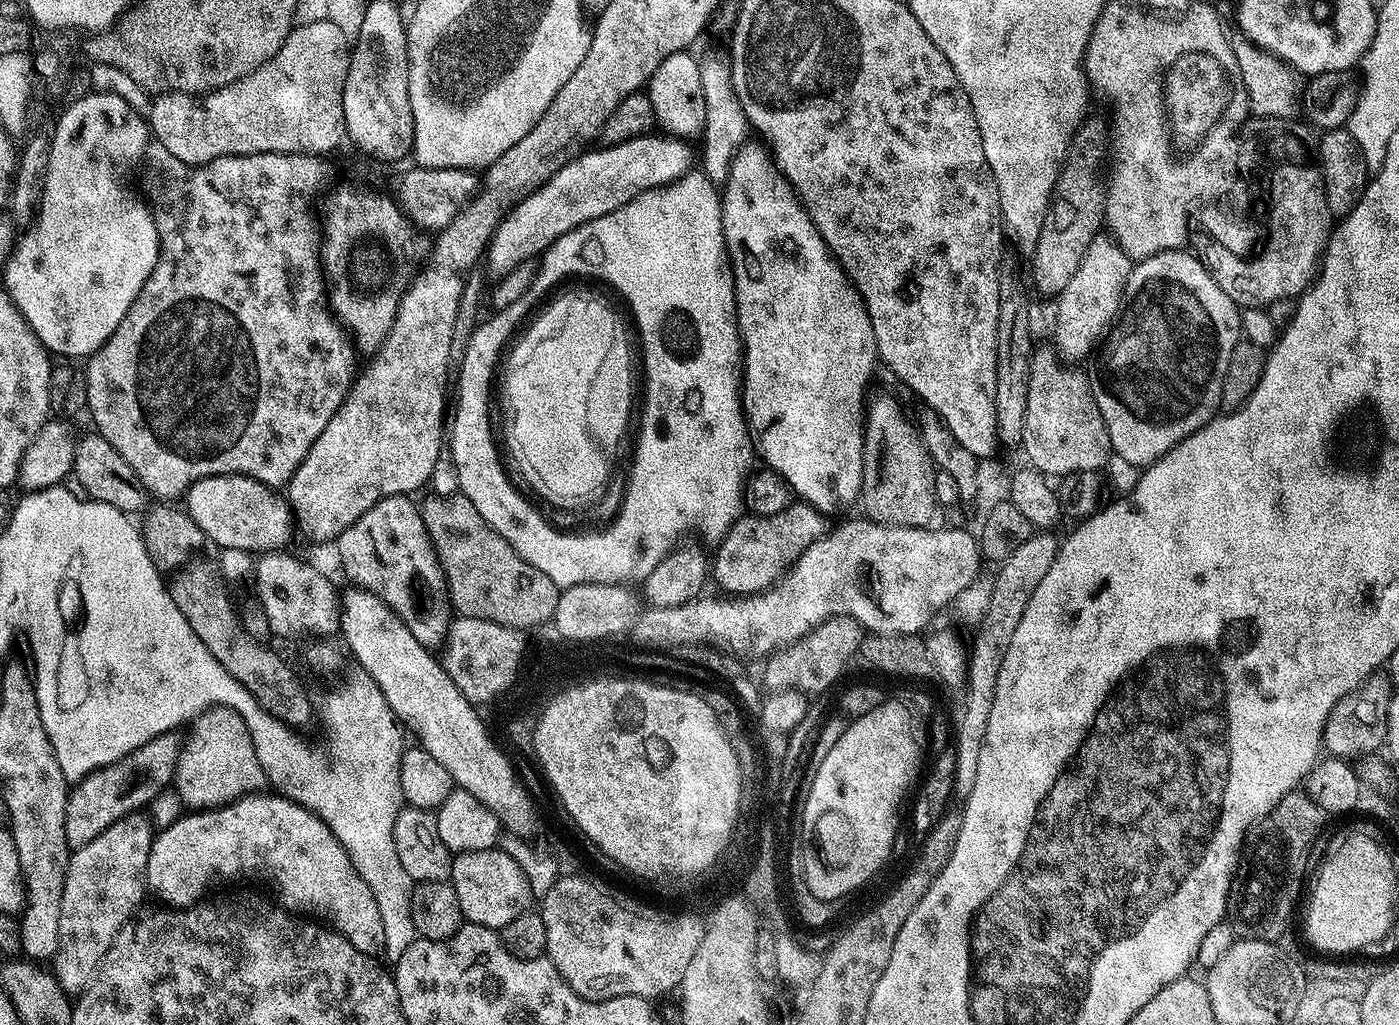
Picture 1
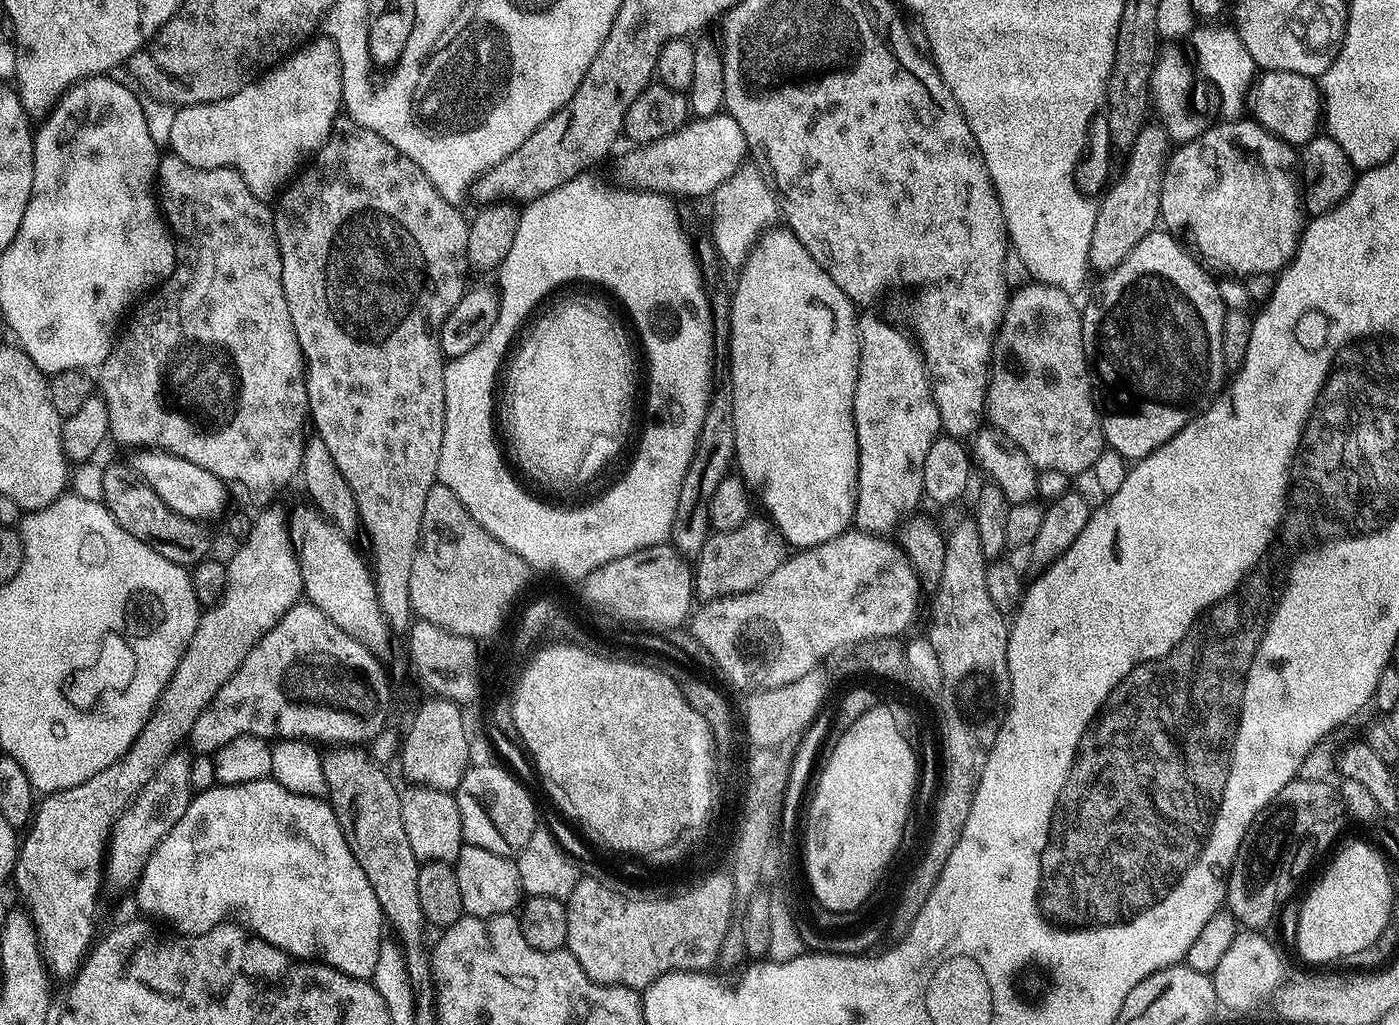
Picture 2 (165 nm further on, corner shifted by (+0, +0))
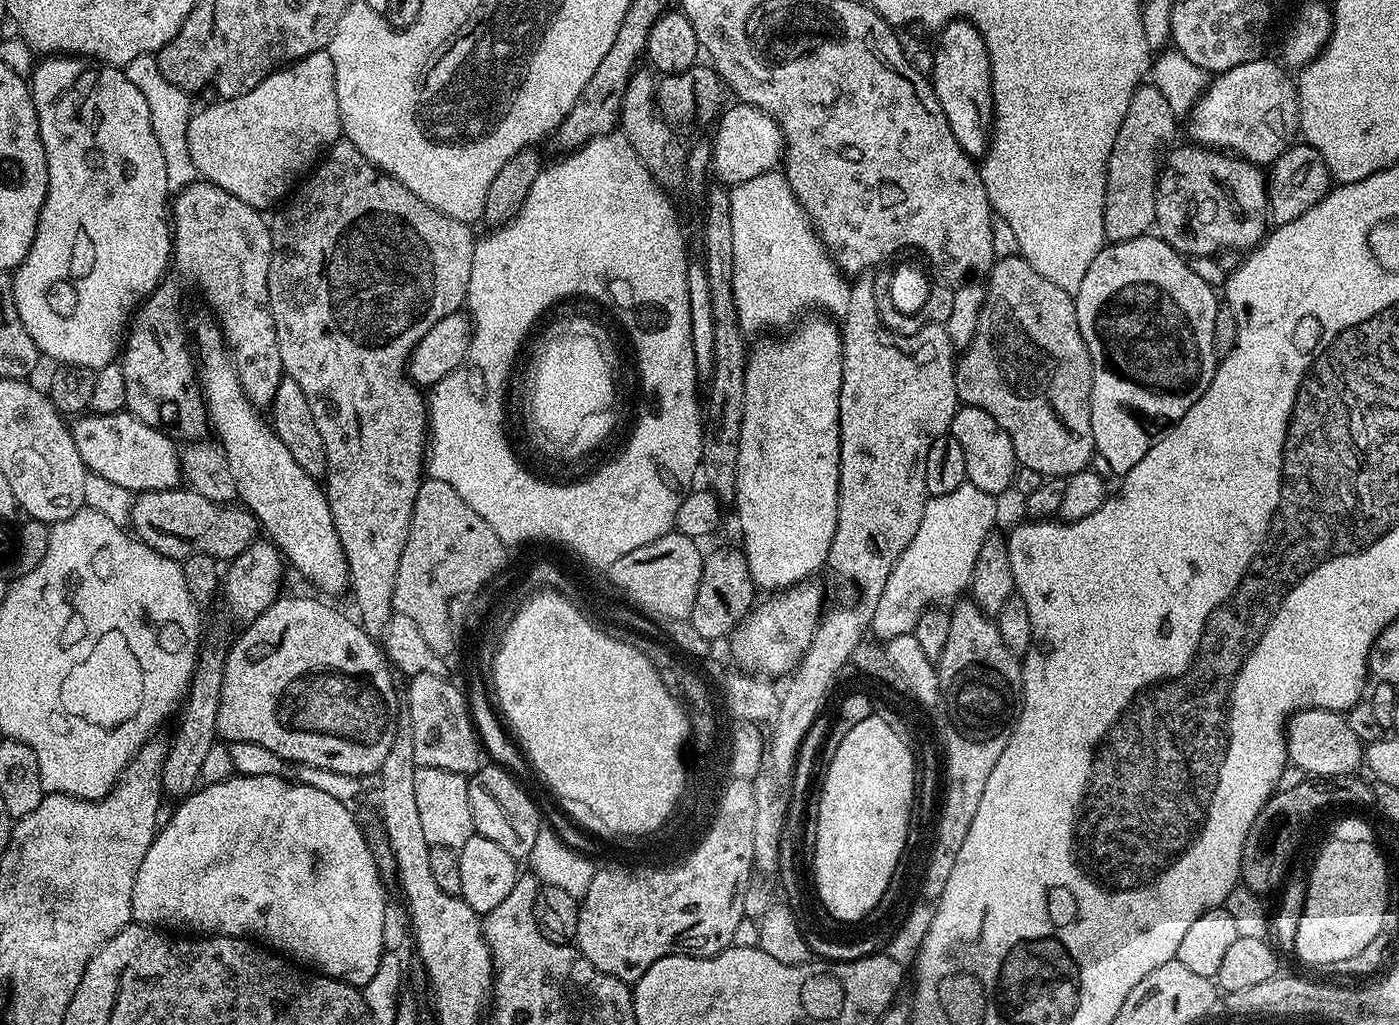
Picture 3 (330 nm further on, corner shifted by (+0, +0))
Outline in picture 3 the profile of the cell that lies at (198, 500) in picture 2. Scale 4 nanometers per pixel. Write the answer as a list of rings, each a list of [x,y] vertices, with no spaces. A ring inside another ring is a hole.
[[[125,410],[114,414],[80,414],[71,421],[72,437],[74,446],[78,446],[78,454],[82,458],[85,468],[89,472],[98,474],[108,481],[114,482],[114,486],[122,486],[125,492],[139,494],[142,492],[157,492],[167,488],[177,487],[181,483],[180,453],[178,444],[169,433],[146,426],[137,416]]]

